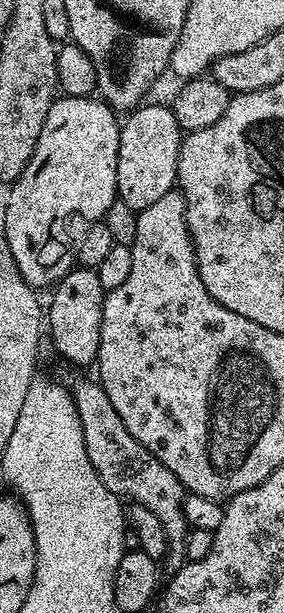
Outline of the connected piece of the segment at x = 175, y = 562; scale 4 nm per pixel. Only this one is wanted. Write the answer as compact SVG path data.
M91 379L85 381L84 384L74 385L73 395L85 438L85 450L89 454L89 462L93 462L93 470L97 470L97 478L101 478L103 485L110 488L111 493L115 496L120 498L128 496L126 498L128 501L145 506L145 510L151 511L157 517L157 522L161 522L161 526L165 526L168 547L165 568L167 564L168 573L173 574L185 563L183 542L189 531L189 525L183 513L185 499L183 484L175 477L173 470L169 470L161 462L157 462L157 458L153 458L153 454L149 454L149 450L145 450L145 446L141 446L141 442L137 442L137 438L133 438L133 434L129 434L129 430L125 430L125 422L121 422L121 418L117 418L117 410L113 410L113 402L109 402L109 394L105 394L105 390L98 382Z

